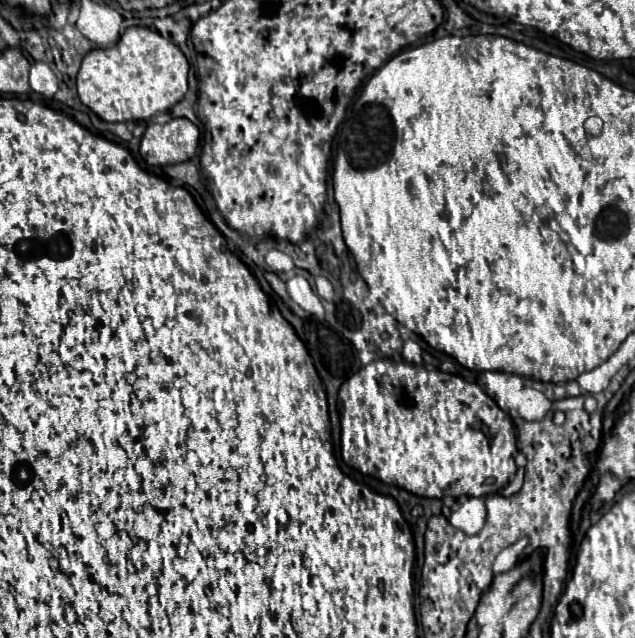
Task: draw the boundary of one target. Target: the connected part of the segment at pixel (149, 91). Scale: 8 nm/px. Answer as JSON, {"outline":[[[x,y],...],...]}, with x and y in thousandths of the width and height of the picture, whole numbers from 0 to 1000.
{"outline":[[[202,42],[180,74],[135,83],[120,136],[126,158],[164,190],[233,190],[243,177],[268,174],[293,149],[293,124],[296,96],[271,64],[233,42]]]}

